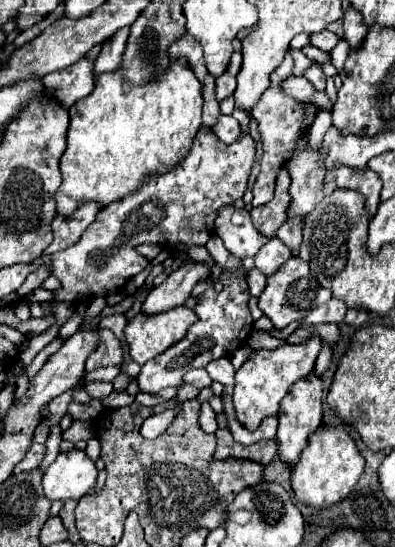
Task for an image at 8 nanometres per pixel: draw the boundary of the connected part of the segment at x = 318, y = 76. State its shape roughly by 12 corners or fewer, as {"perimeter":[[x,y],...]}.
{"perimeter":[[316,65],[304,73],[304,77],[316,85],[326,87],[326,77]]}

